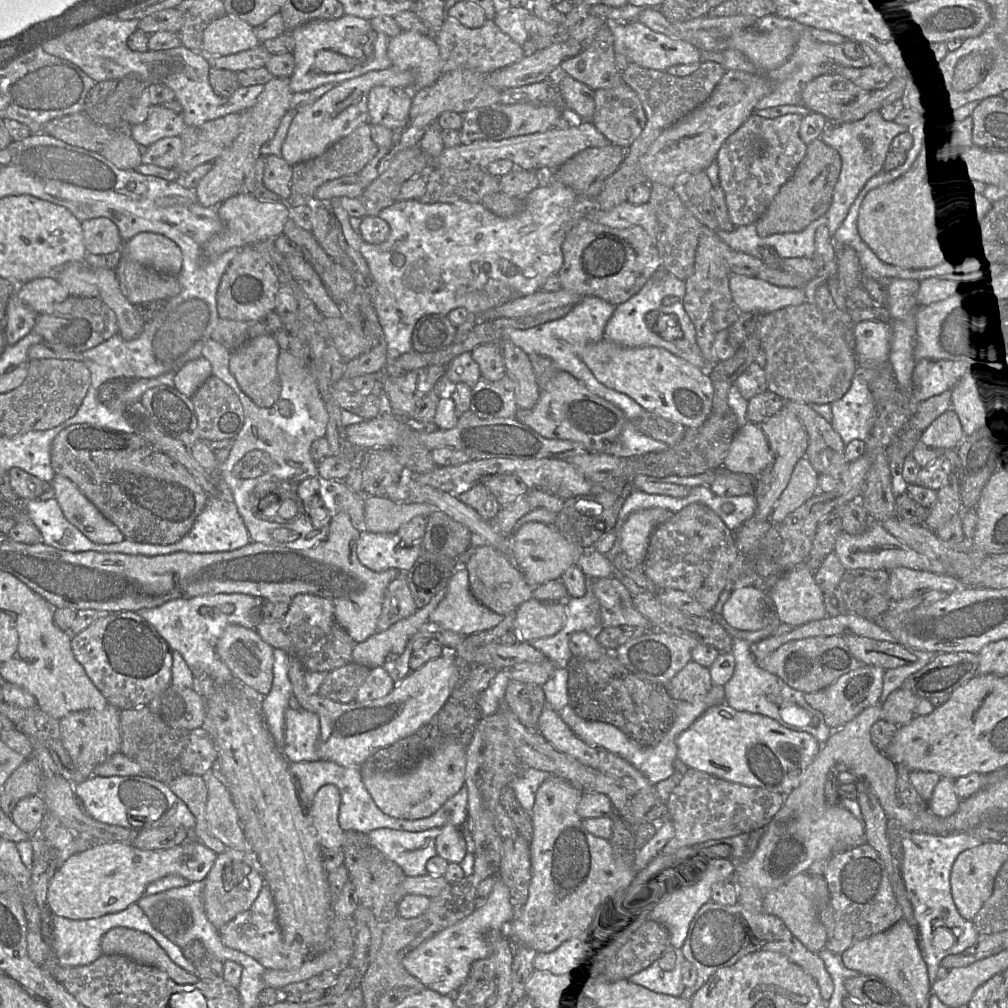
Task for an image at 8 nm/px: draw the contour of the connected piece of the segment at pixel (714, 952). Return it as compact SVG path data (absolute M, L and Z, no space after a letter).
M710 901L703 905L690 923L681 950L686 960L695 966L698 974L695 986L687 987L680 995L684 999L691 999L719 969L732 966L743 956L761 950L781 953L805 969L816 980L826 1002L834 992L833 979L817 952L809 950L779 917L767 912L752 912L740 902L735 905L722 905Z

